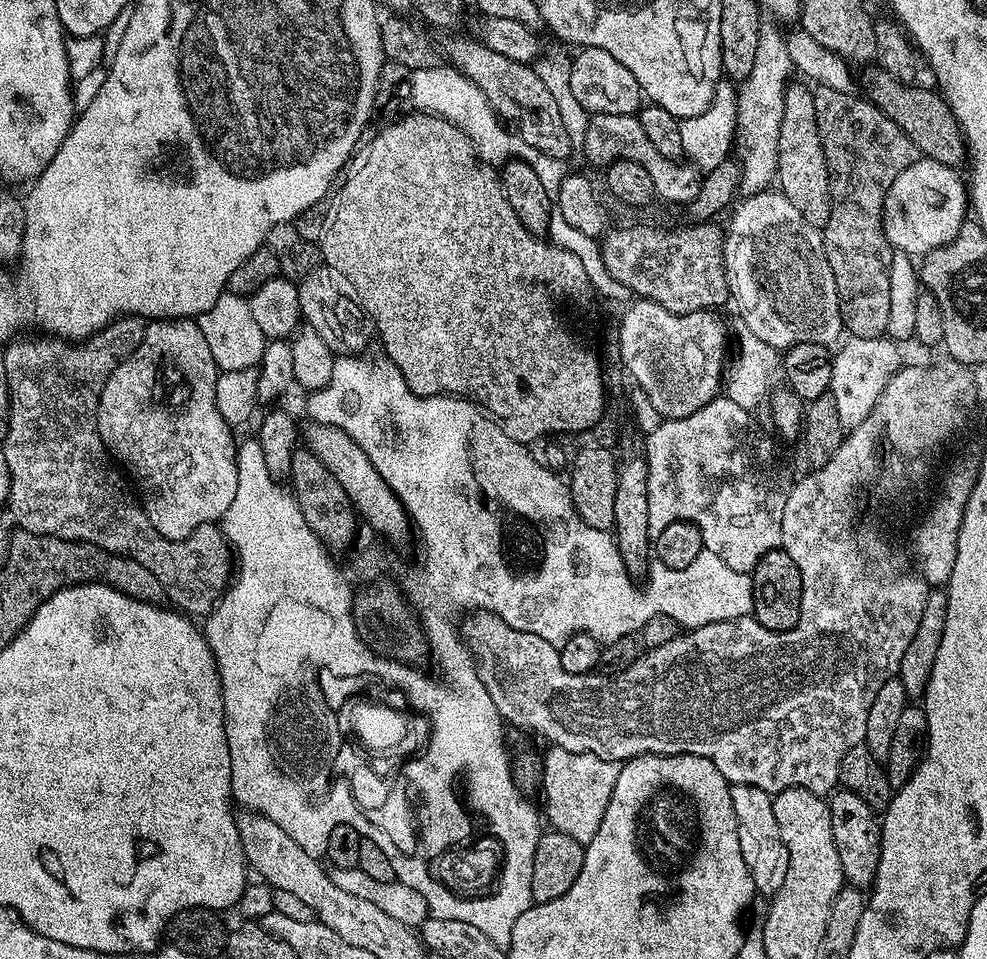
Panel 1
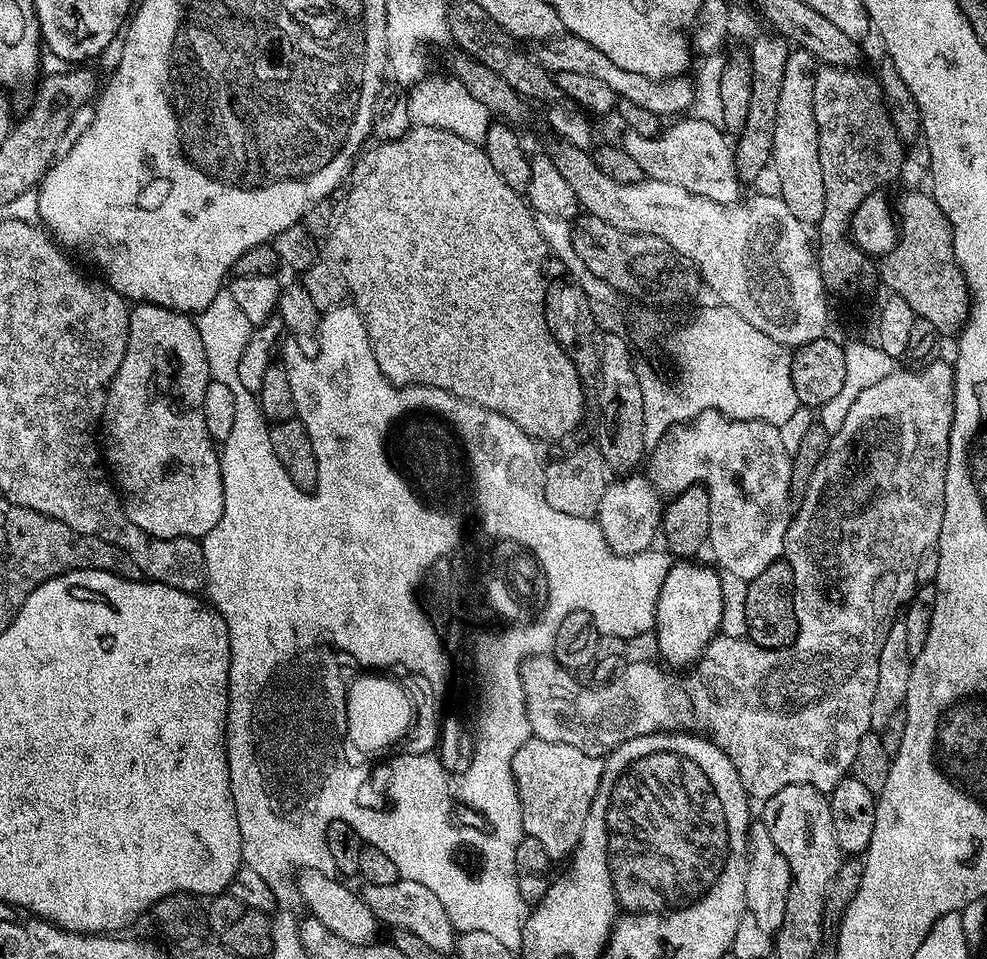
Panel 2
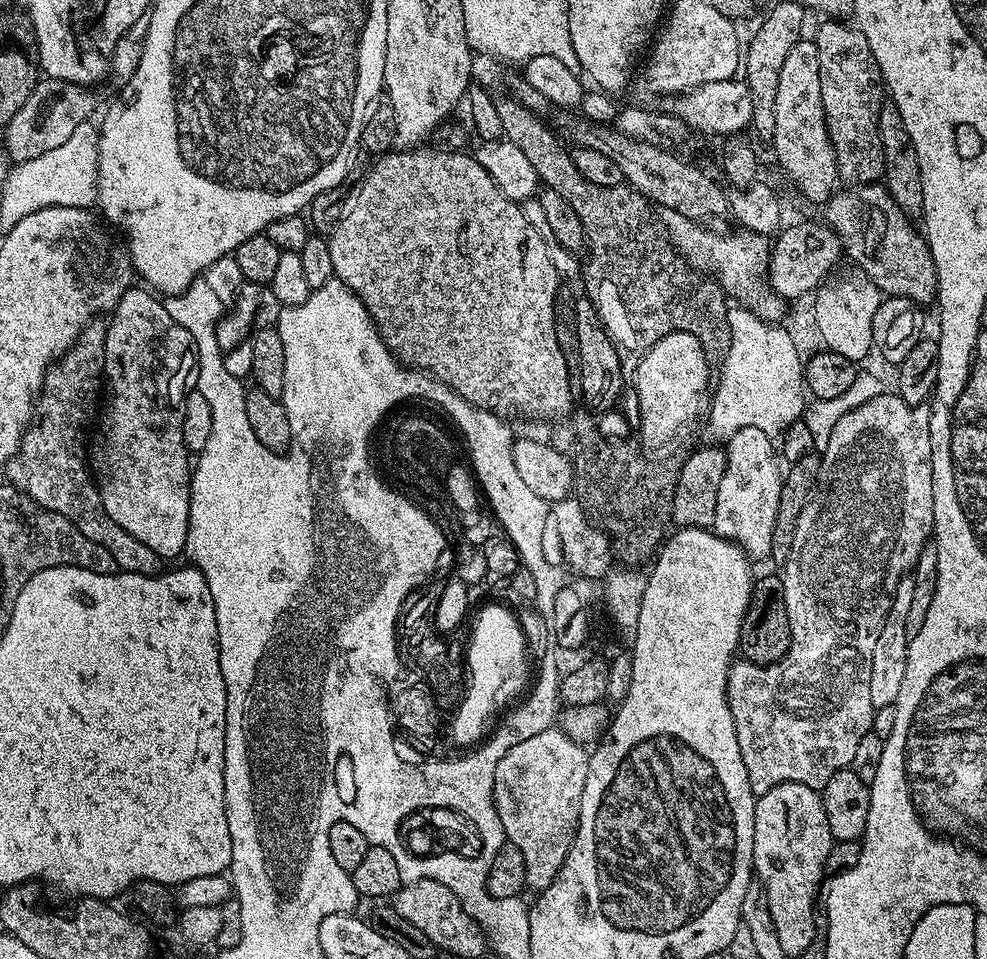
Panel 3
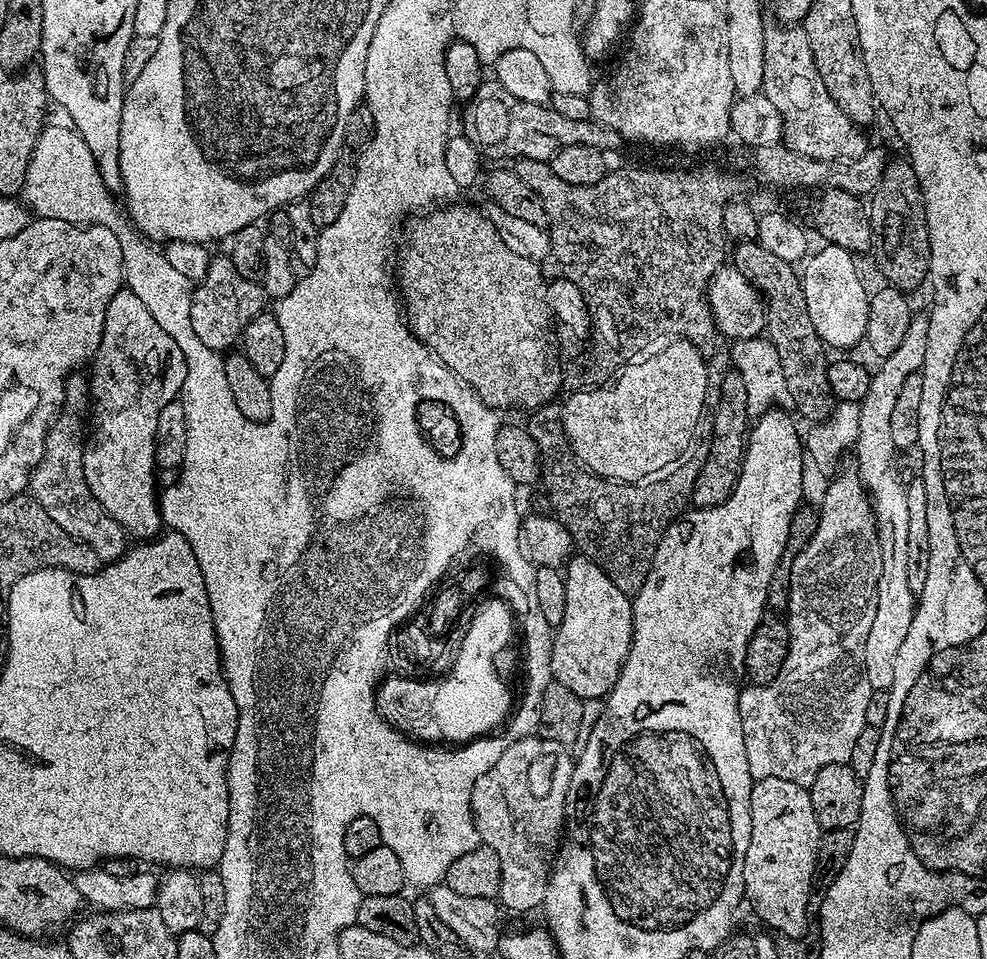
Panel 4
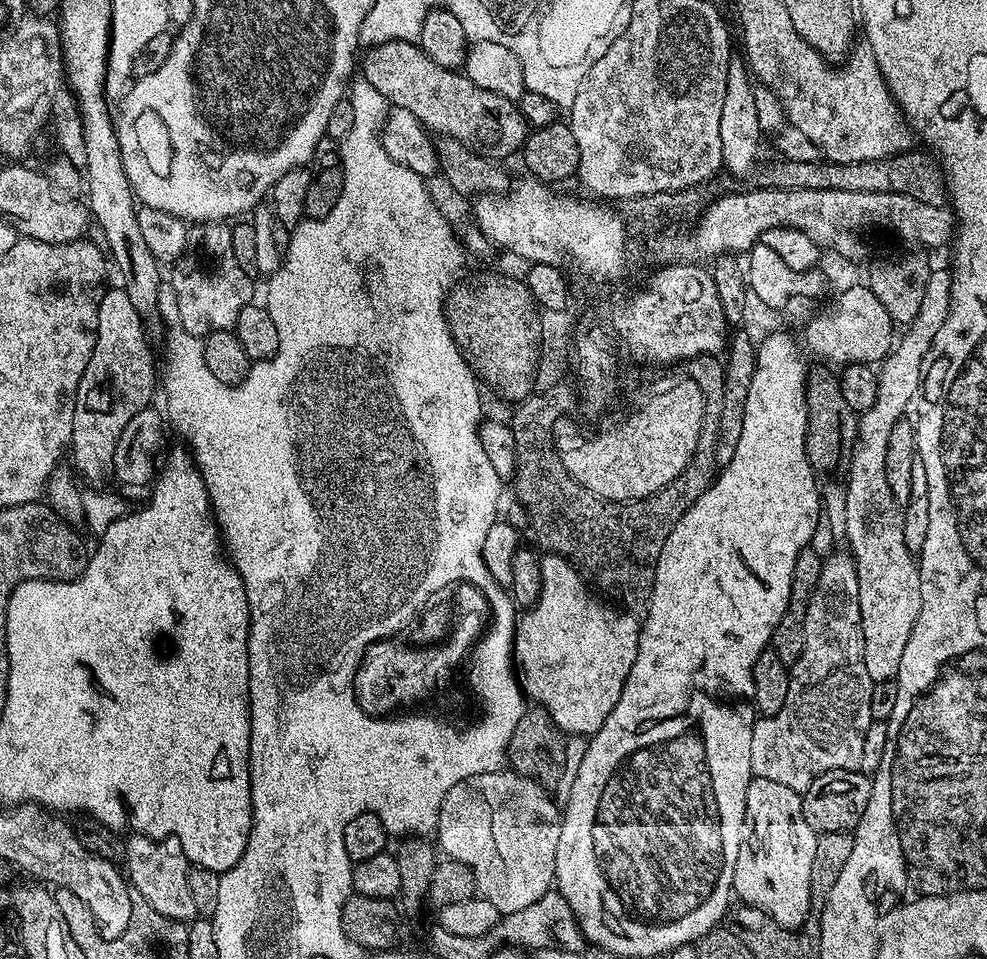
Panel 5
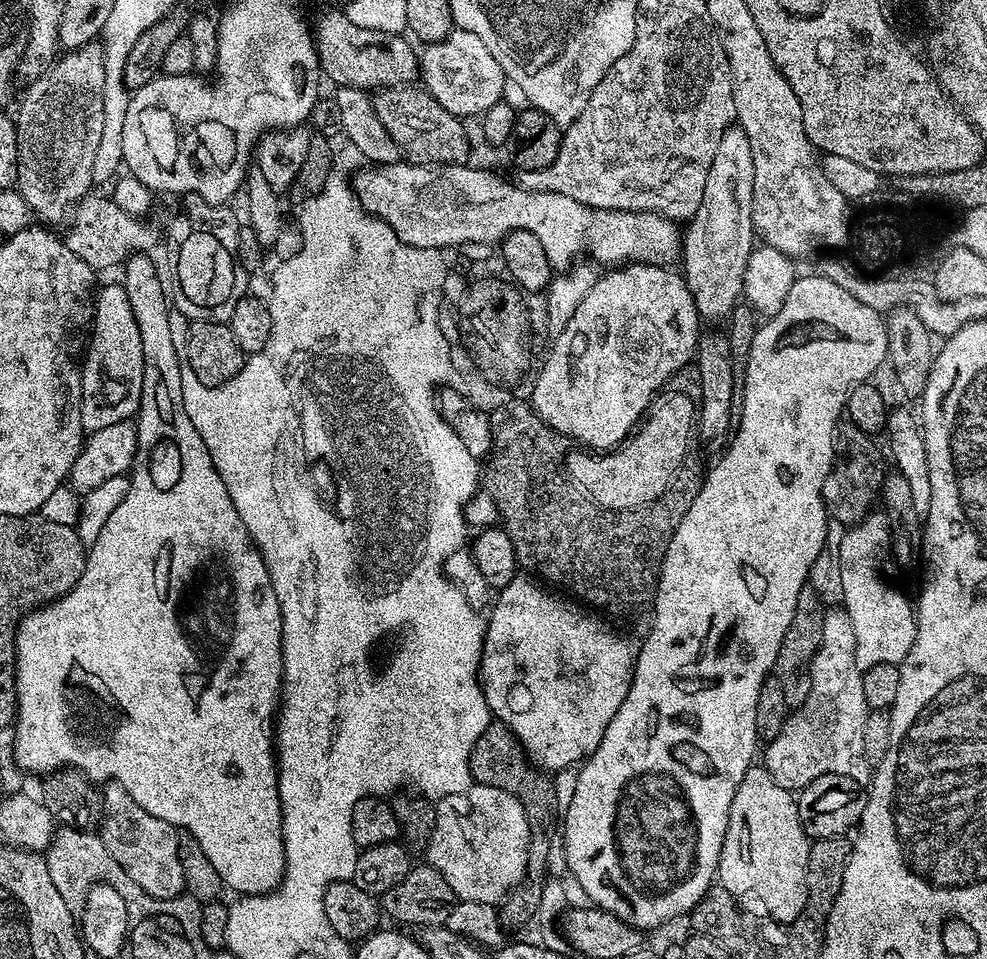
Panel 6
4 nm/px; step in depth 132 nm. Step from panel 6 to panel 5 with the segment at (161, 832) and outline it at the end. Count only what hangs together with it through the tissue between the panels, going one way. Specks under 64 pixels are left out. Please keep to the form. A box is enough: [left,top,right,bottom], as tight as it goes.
[124,835,197,923]

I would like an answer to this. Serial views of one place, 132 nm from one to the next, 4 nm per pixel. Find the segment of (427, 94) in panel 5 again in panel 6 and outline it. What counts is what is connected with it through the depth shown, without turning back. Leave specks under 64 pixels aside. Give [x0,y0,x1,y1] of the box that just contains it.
[314,10,418,90]

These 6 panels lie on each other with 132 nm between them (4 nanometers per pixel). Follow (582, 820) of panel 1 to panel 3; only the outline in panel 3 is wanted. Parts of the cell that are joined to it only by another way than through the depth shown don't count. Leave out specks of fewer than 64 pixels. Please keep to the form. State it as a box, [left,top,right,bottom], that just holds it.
[492,726,589,890]

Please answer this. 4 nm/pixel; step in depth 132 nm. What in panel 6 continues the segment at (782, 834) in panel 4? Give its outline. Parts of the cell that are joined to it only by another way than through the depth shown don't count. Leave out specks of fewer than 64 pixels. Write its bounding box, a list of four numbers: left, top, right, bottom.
[716,766,810,920]

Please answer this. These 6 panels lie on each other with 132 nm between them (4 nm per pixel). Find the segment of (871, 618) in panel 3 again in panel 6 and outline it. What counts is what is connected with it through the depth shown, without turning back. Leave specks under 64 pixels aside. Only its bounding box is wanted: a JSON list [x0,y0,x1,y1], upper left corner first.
[762,607,873,790]

